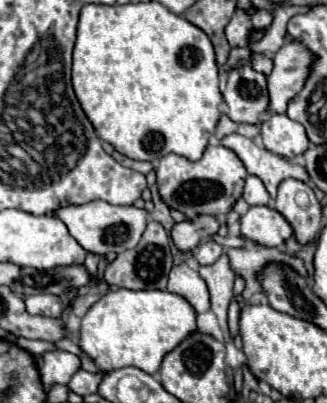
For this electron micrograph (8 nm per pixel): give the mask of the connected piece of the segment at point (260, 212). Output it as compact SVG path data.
M251 206L239 222L243 238L263 246L283 246L293 236L291 224L269 206Z

